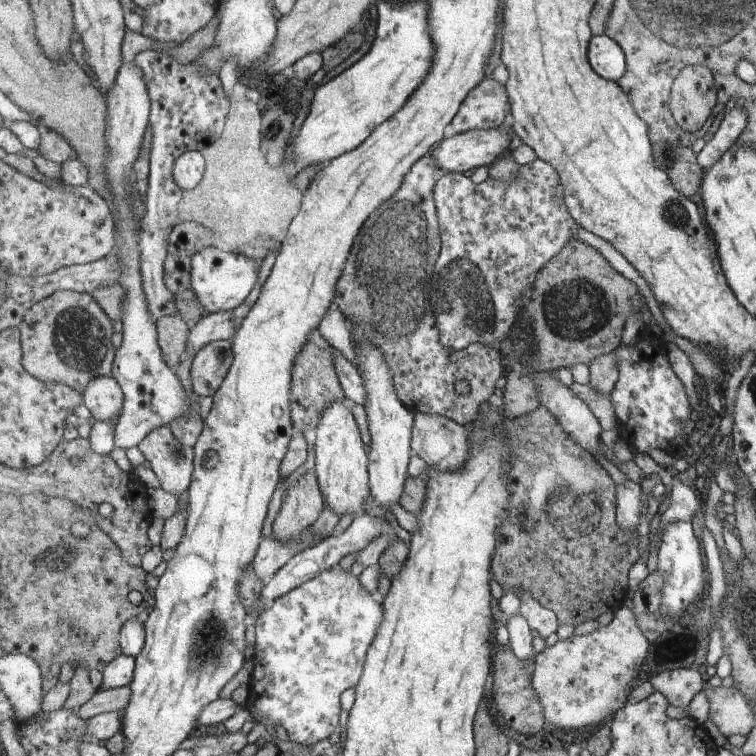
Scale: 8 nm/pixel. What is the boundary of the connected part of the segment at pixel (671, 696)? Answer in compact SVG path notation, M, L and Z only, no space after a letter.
M692 669L663 671L649 680L654 689L662 692L670 704L677 706L678 709L687 708L699 690L703 690L701 674Z

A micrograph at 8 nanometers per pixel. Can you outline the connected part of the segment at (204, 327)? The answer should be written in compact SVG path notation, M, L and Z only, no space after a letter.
M233 311L209 314L190 330L187 355L195 356L205 345L235 336L235 330L238 329L233 322Z

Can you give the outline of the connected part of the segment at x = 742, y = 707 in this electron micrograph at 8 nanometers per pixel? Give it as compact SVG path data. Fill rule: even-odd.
M707 686L703 691L708 702L708 719L726 739L731 734L749 734L754 724L753 711L735 687Z

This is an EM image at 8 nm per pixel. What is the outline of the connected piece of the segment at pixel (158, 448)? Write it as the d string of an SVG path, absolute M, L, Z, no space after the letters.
M170 425L149 433L138 448L150 462L163 490L177 496L189 490L196 471L196 450L183 444Z

